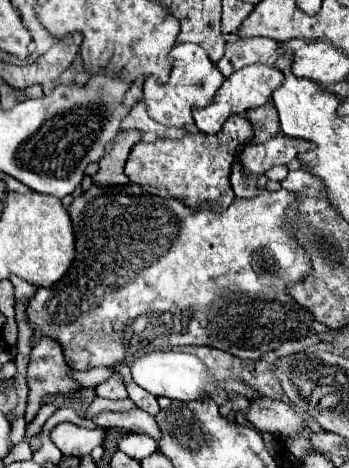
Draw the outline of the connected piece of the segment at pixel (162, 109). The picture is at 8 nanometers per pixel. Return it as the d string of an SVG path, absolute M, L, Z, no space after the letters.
M177 43L171 51L171 61L173 61L173 69L171 69L171 77L167 83L159 83L155 77L145 79L145 85L143 85L145 103L149 107L149 115L155 121L159 121L163 125L187 127L193 131L195 127L193 127L191 111L195 107L205 107L211 101L211 97L217 93L217 89L221 87L221 81L225 77L219 73L215 63L207 57L207 53L201 45Z

